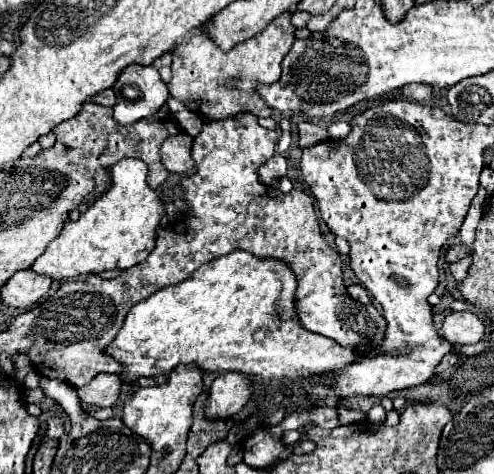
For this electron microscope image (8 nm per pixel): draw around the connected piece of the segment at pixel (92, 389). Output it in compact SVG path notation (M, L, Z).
M98 374L92 382L78 388L76 392L82 404L106 408L106 406L114 406L114 402L118 400L120 388L122 388L122 380L118 374Z

